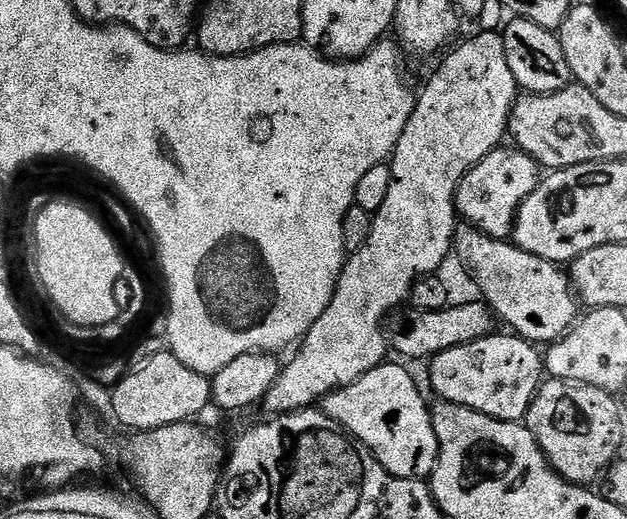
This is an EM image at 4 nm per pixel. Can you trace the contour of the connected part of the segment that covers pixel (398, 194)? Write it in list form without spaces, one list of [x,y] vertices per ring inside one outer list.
[[[478,31],[475,34],[463,45],[455,44],[445,54],[447,57],[443,59],[442,66],[427,79],[422,93],[420,89],[417,94],[404,135],[400,135],[389,162],[392,187],[388,187],[388,199],[384,199],[384,207],[373,214],[364,247],[349,254],[338,280],[338,289],[332,295],[332,303],[328,303],[324,315],[316,319],[314,326],[293,350],[294,358],[279,368],[278,378],[264,398],[264,406],[270,412],[267,414],[297,413],[299,409],[317,406],[329,393],[348,387],[383,364],[388,354],[384,332],[388,314],[409,298],[410,288],[419,277],[437,274],[446,256],[451,256],[456,228],[454,197],[458,194],[458,185],[473,165],[503,144],[510,124],[510,112],[520,96],[512,67],[508,67],[508,55],[504,55],[501,32]]]

